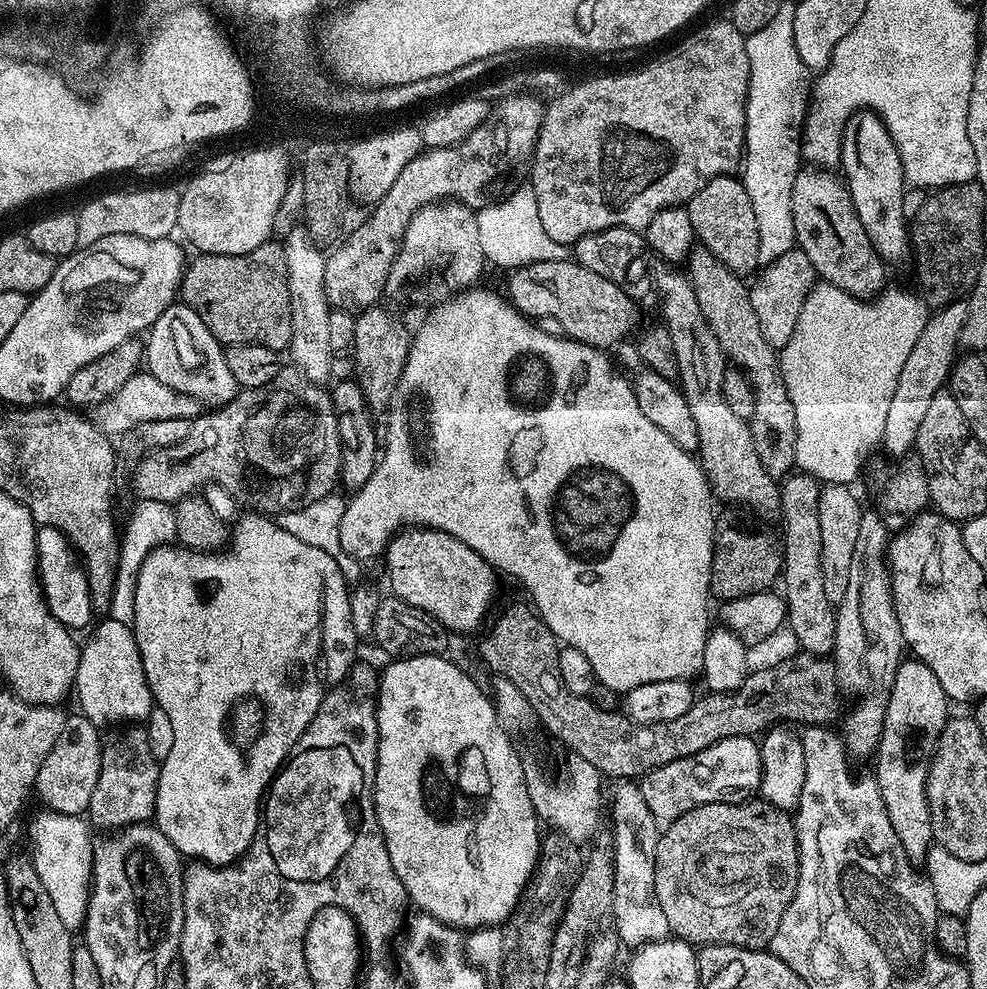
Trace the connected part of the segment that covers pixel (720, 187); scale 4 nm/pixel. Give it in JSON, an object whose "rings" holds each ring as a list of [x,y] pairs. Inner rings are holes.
{"rings":[[[732,174],[710,178],[710,182],[688,200],[686,207],[696,231],[696,240],[710,250],[722,266],[741,278],[747,277],[747,272],[757,271],[760,264],[758,222],[754,219],[754,206],[750,203],[750,194],[746,194],[743,179]]]}

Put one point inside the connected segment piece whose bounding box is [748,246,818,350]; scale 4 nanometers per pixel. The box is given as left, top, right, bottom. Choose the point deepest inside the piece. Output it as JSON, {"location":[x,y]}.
{"location":[778,295]}

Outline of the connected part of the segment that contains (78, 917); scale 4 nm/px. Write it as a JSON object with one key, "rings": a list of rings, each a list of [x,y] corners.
{"rings":[[[41,811],[41,815],[32,824],[32,852],[30,859],[38,878],[42,878],[42,887],[50,894],[51,900],[62,922],[67,928],[80,930],[84,927],[84,911],[88,908],[88,890],[92,887],[92,849],[94,840],[88,837],[90,824],[83,815],[67,816],[61,812]]]}

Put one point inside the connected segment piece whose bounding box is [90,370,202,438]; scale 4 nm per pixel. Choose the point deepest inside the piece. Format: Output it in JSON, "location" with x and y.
{"location":[143,399]}

